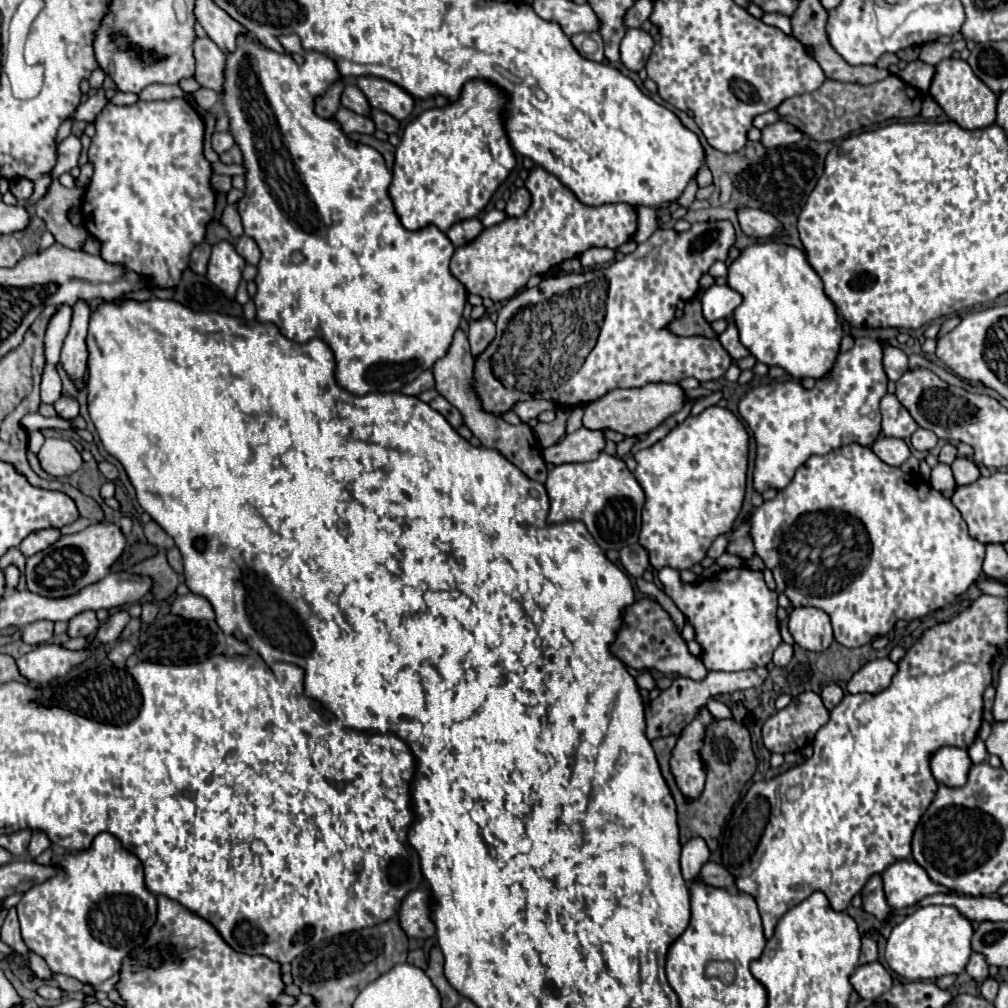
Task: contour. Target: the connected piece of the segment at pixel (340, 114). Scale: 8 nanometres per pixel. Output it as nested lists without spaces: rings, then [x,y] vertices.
[[[339,108],[333,116],[333,120],[337,120],[341,124],[341,130],[345,134],[349,132],[361,132],[361,134],[373,134],[375,132],[375,126],[371,122],[371,118],[367,116],[361,116],[361,114],[355,114],[347,108]]]

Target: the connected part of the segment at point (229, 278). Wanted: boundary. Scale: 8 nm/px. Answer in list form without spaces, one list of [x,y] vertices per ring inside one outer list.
[[[219,242],[213,246],[207,278],[211,284],[221,288],[227,300],[235,300],[243,268],[245,260],[235,252],[235,248],[229,242]]]

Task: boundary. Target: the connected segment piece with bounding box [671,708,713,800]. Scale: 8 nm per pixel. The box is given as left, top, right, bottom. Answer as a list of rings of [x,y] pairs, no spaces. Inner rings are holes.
[[[705,710],[683,730],[681,738],[677,740],[677,746],[673,748],[671,756],[671,772],[677,780],[677,786],[681,792],[693,800],[703,792],[705,784],[705,768],[699,758],[699,746],[703,740],[705,726],[713,720],[713,716]]]

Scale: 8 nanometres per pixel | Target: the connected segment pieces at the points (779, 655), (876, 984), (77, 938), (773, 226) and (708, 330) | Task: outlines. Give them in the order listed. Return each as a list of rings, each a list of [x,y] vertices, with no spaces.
[[[781,642],[781,644],[777,646],[775,654],[773,654],[773,664],[775,664],[775,666],[787,666],[789,660],[791,660],[791,656],[793,656],[793,646]]]
[[[871,962],[871,964],[861,964],[855,968],[855,972],[851,974],[851,984],[861,998],[875,998],[887,992],[893,980],[879,962]]]
[[[107,832],[99,834],[89,850],[83,850],[77,856],[55,858],[55,864],[63,870],[47,882],[33,886],[17,904],[23,942],[31,952],[39,954],[53,972],[77,978],[83,984],[101,984],[119,974],[123,958],[143,944],[143,936],[147,936],[147,932],[155,926],[157,898],[143,882],[143,866],[139,858],[125,852],[119,840]]]
[[[739,208],[739,210],[737,210],[737,218],[739,218],[741,230],[743,230],[747,236],[769,238],[769,236],[775,236],[777,230],[781,228],[773,214],[763,212],[763,210],[759,210],[759,208]]]
[[[697,298],[689,300],[685,304],[685,316],[677,318],[671,322],[671,332],[675,332],[677,336],[705,336],[705,338],[717,338],[715,330],[709,326],[707,320],[703,320],[701,314],[701,306],[697,302]]]

